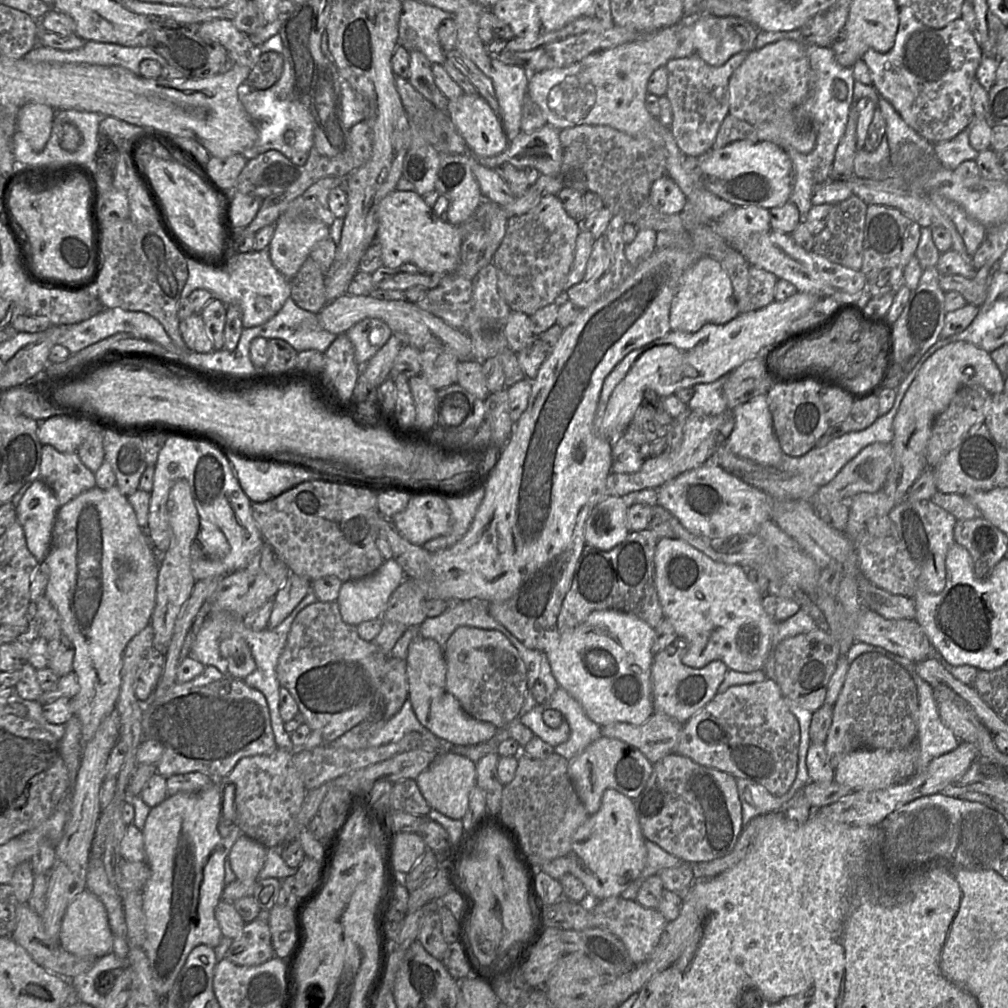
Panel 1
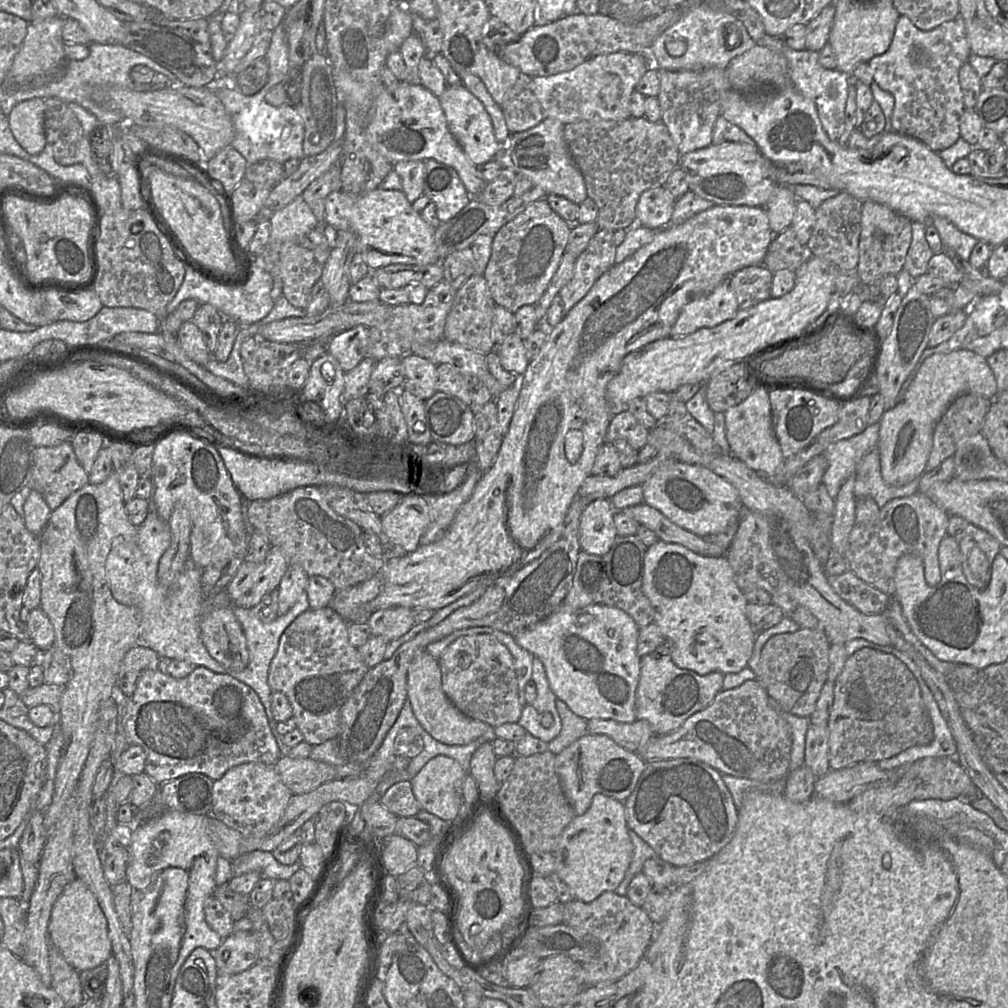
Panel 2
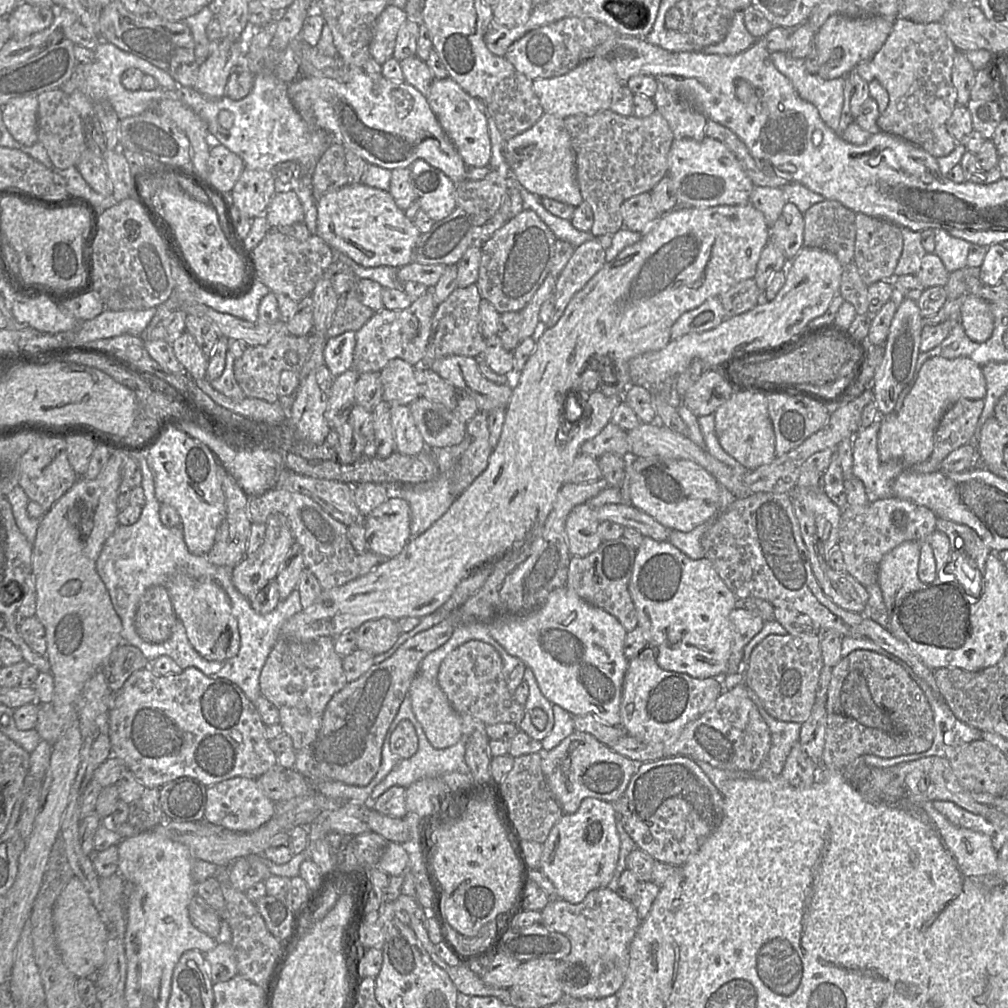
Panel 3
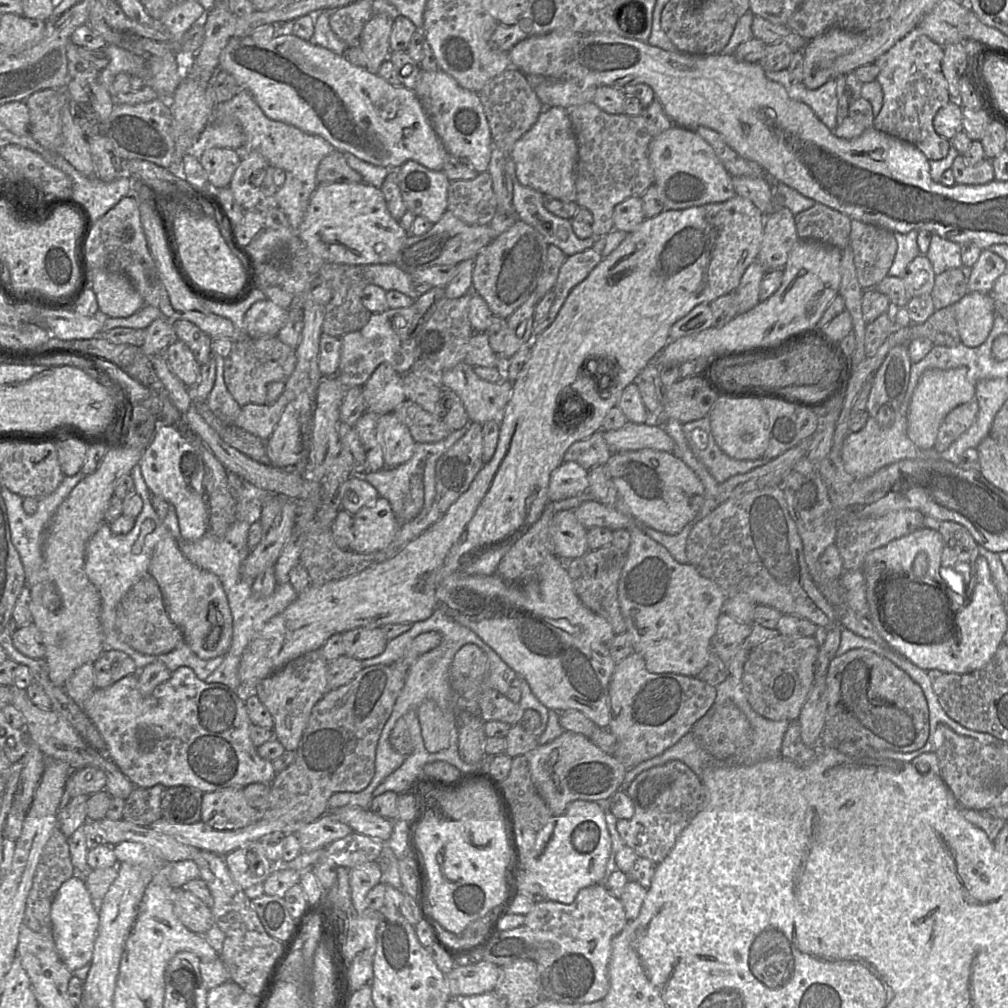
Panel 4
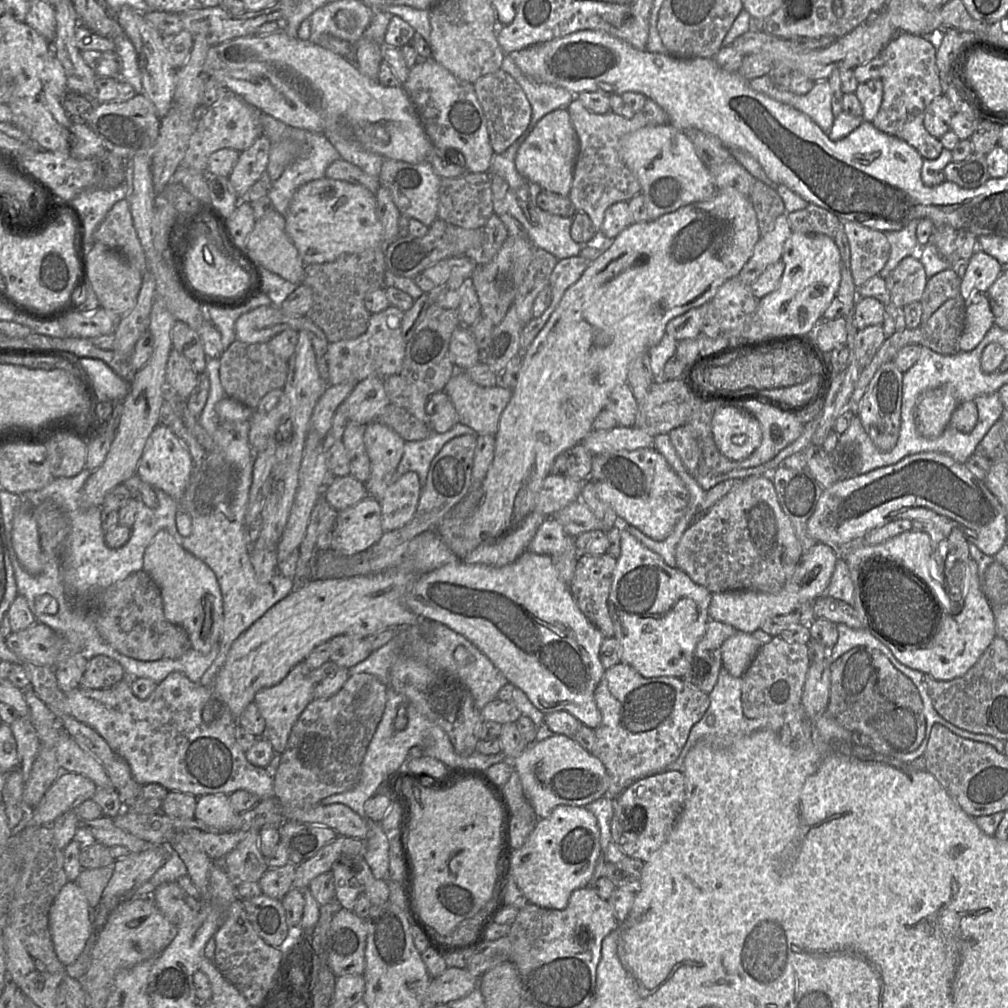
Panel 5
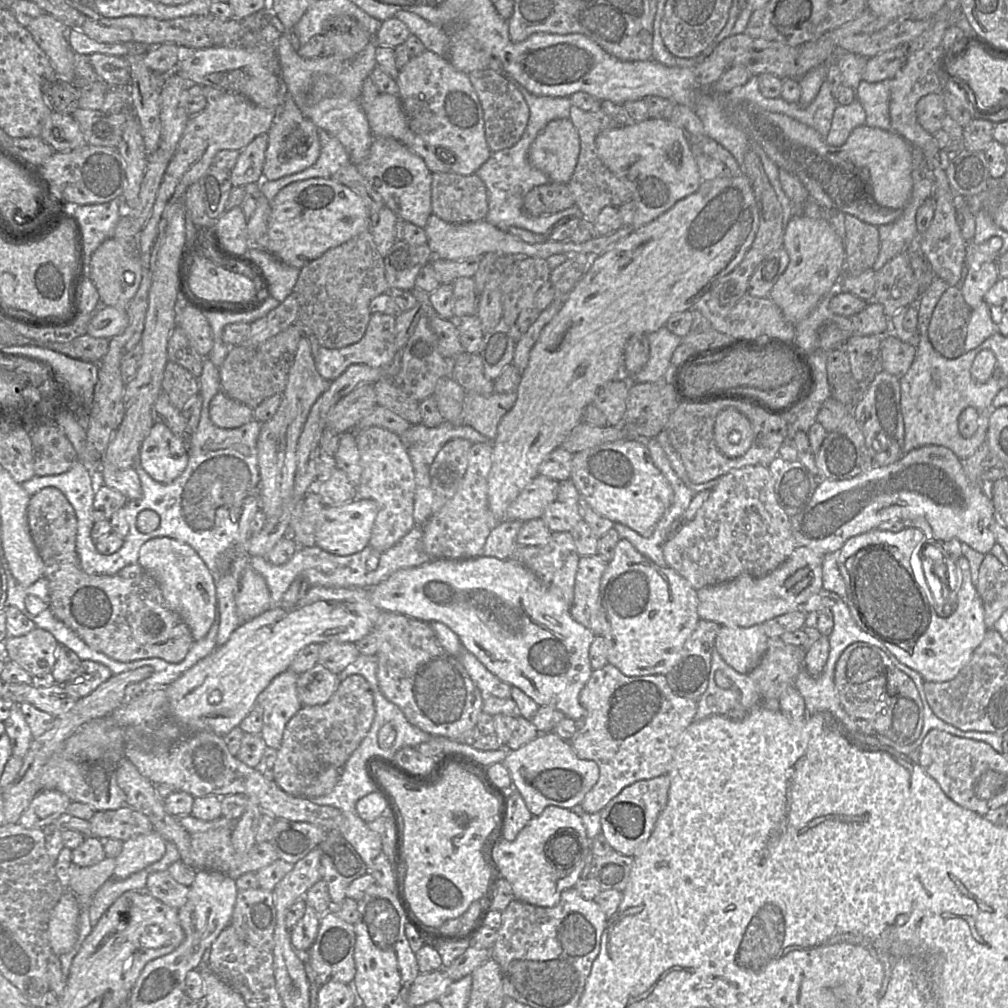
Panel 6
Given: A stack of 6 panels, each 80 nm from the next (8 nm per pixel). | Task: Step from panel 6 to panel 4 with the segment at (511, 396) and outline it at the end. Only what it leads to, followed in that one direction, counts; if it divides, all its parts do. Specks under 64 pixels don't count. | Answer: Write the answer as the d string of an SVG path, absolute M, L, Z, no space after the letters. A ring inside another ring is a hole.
M462 361L443 373L443 385L462 401L470 422L484 425L491 420L502 421L510 399L512 383L487 382L474 372L474 367Z

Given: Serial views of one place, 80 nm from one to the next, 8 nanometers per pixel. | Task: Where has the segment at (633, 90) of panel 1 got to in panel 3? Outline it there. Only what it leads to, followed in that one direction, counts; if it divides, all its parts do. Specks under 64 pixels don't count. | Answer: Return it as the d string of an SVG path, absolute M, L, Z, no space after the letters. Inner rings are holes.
M599 56L581 62L566 74L532 80L533 90L545 113L554 114L563 119L571 115L594 115L610 110L613 94L623 85L625 83L619 79L611 62Z

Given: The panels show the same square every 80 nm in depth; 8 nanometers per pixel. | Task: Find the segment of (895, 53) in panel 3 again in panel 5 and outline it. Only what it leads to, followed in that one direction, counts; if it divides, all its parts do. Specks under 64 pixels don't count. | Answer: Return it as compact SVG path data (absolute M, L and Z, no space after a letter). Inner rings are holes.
M902 32L896 35L883 49L881 81L883 101L872 125L881 132L895 136L914 147L923 159L937 159L944 147L939 139L924 127L924 113L927 106L943 94L942 82L936 64L937 48L926 36Z

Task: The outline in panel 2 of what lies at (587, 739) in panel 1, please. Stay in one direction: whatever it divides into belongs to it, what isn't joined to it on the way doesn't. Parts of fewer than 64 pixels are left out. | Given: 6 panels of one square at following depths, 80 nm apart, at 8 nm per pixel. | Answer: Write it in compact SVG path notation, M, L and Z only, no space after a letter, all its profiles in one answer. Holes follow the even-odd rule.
M556 698L555 706L562 727L560 733L548 742L548 751L557 755L578 738L588 734L588 727L586 720L572 712L562 700Z

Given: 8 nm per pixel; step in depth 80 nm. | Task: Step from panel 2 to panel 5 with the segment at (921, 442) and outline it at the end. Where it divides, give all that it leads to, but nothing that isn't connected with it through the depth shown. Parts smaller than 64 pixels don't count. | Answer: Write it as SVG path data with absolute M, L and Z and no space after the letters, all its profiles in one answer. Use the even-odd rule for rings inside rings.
M951 385L925 391L916 406L915 421L919 434L928 439L939 437L959 405Z

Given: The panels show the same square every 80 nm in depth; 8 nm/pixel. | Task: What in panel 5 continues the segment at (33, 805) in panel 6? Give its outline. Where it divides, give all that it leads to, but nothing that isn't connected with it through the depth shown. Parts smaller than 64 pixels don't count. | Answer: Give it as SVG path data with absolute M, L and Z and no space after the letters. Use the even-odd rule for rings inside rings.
M61 773L37 806L29 808L32 809L31 822L38 826L50 826L64 813L91 799L97 788L92 780L83 775Z

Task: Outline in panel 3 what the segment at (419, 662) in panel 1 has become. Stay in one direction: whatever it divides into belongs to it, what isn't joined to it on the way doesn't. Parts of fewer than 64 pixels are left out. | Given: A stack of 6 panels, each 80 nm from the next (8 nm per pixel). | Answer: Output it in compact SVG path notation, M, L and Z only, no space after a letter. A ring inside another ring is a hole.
M417 674L410 689L413 712L434 748L455 745L462 736L462 721L437 681Z

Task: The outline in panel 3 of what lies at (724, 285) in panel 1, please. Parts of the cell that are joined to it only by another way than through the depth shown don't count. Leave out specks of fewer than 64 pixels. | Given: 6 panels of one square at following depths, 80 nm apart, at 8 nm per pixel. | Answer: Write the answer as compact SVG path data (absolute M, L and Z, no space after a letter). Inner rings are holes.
M719 296L710 297L697 308L683 313L671 329L671 339L703 332L718 326L727 318Z

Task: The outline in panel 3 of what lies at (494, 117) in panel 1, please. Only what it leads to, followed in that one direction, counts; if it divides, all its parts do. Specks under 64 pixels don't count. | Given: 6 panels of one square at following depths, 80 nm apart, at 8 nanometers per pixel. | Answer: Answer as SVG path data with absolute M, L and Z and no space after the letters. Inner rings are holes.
M450 77L435 78L426 99L438 123L466 166L477 168L488 166L491 158L491 142L486 115L489 113L481 100L471 97Z

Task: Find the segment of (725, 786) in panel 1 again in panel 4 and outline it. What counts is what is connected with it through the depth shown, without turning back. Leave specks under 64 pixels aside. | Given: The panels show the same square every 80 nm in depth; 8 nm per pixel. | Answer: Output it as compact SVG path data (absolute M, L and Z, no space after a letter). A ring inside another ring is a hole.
M679 760L654 766L641 772L626 788L634 814L629 819L617 819L617 832L625 846L632 848L641 858L659 863L669 854L681 832L707 803L707 790L699 774Z

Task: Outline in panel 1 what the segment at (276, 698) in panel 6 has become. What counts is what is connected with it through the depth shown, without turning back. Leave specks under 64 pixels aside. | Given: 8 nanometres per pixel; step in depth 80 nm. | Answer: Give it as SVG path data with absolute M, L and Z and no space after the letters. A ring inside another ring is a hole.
M317 601L304 608L292 622L285 647L278 659L276 676L280 683L280 686L285 687L296 701L299 708L299 713L301 713L304 718L304 724L307 724L311 731L320 731L324 743L331 743L335 739L352 729L354 726L358 725L370 713L370 703L375 695L377 688L379 687L380 680L383 676L383 667L388 660L388 656L389 655L385 655L373 642L367 642L361 639L358 635L356 626L349 625L342 620L339 606L336 601Z

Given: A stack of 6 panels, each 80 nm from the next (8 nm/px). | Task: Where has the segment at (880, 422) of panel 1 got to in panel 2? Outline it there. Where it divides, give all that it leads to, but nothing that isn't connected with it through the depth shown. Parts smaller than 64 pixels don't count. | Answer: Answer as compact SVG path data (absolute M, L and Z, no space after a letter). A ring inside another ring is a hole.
M880 424L868 425L862 433L829 445L823 456L828 467L822 477L828 494L836 500L839 491L850 476L855 476L860 460L871 450L878 448Z

